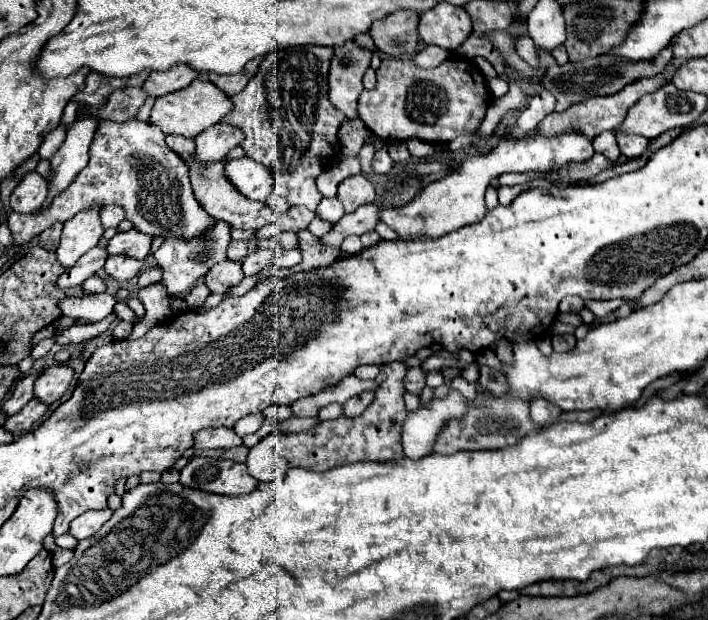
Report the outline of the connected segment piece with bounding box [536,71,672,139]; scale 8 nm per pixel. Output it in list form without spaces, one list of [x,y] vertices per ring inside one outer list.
[[[664,71],[656,77],[646,77],[646,79],[638,79],[638,83],[632,83],[630,87],[624,87],[624,91],[618,91],[614,95],[608,95],[608,97],[592,97],[592,99],[586,99],[582,103],[576,103],[572,105],[570,109],[566,109],[564,113],[550,113],[538,127],[536,131],[542,133],[542,135],[554,135],[554,133],[562,133],[562,131],[570,131],[570,129],[578,129],[580,133],[584,133],[586,137],[594,139],[596,135],[600,135],[602,131],[608,131],[608,129],[616,129],[618,123],[622,123],[622,119],[626,119],[626,111],[638,103],[638,99],[642,95],[648,95],[648,93],[654,93],[658,91],[662,85],[670,83],[672,79],[672,73],[670,71]]]

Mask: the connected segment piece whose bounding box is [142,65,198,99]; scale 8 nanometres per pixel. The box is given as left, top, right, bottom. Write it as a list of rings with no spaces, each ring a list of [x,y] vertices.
[[[176,65],[174,69],[170,71],[164,71],[164,73],[150,73],[150,77],[146,79],[146,83],[142,85],[142,89],[150,95],[150,97],[162,97],[162,95],[168,95],[172,91],[178,91],[178,89],[184,89],[186,85],[190,85],[194,79],[198,77],[198,71],[190,69],[190,67],[182,67],[182,65]]]

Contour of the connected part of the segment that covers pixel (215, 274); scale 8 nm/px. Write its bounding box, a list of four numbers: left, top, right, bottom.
[204,261,242,293]

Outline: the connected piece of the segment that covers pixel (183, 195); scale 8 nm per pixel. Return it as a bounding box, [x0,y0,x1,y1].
[8,119,214,245]

